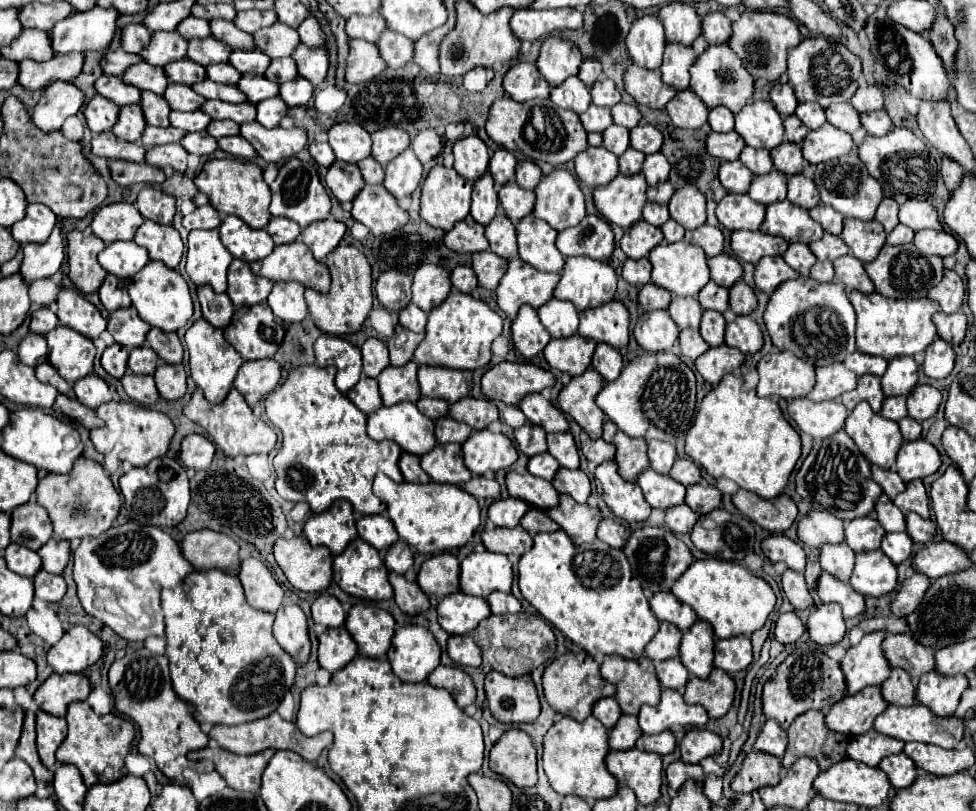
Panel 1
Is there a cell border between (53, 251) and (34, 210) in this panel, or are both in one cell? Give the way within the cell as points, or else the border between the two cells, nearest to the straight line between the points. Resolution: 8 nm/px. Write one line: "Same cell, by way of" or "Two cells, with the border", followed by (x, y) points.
Two cells, with the border (24, 245), (29, 243), (45, 242), (50, 237), (50, 234), (53, 232), (54, 226), (57, 222), (57, 217)

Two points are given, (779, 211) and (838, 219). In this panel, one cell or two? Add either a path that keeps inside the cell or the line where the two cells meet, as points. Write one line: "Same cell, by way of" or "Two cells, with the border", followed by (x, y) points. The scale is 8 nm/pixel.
Two cells, with the border (809, 211), (810, 216), (816, 222), (818, 222), (820, 226), (822, 226), (825, 233)

